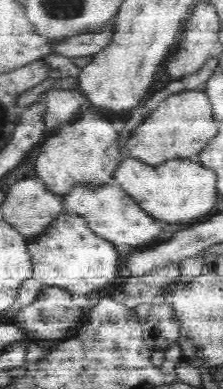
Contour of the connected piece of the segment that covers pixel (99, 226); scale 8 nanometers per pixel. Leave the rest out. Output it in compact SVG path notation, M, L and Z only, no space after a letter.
M111 182L98 189L74 189L73 193L63 199L63 211L74 212L86 218L94 233L110 240L111 242L124 243L124 245L146 245L154 239L158 239L170 223L156 219L150 212L142 209L138 202L126 193L126 190L118 184Z

